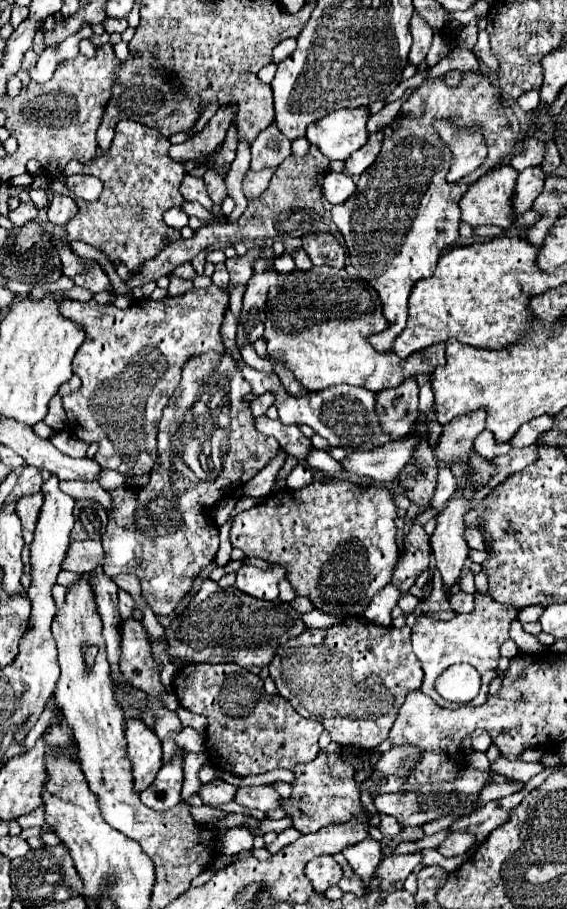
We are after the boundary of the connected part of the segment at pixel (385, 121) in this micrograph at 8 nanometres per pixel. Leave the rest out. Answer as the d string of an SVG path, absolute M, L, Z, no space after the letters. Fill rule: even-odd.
M414 88L407 89L402 98L393 101L393 103L389 103L389 105L385 105L379 113L371 115L369 121L367 121L369 133L375 133L375 131L381 131L383 127L387 127L387 125L397 117L399 109L401 109L403 103L409 98L409 95L411 95L413 91L415 91Z

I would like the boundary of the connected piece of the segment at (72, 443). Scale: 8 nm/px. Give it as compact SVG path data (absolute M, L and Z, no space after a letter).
M63 429L63 431L57 431L49 437L49 441L63 453L67 453L69 457L85 457L87 455L87 445L81 443L71 431Z

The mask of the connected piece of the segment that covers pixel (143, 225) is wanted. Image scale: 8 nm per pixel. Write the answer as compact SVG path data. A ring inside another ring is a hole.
M123 119L115 127L111 149L91 163L81 165L81 173L95 175L105 185L97 201L87 203L75 197L65 187L63 179L55 179L51 189L55 193L73 197L79 205L79 213L67 223L67 241L83 241L101 251L109 261L119 261L131 273L137 273L145 261L155 259L171 241L181 239L181 231L163 221L163 213L169 207L181 205L185 201L179 191L181 181L187 175L185 163L171 159L169 147L169 139L157 133L157 129Z

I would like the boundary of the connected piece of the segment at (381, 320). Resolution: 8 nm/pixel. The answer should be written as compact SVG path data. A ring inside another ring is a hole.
M311 267L309 271L293 271L289 275L279 277L279 287L273 287L267 297L267 323L265 323L265 341L267 353L271 357L281 359L297 377L297 381L309 391L321 391L331 385L347 383L359 385L369 391L383 391L399 387L405 379L417 377L419 373L433 375L433 369L445 365L445 347L427 347L417 351L411 359L399 359L393 351L379 353L371 347L369 337L385 331L387 319L381 311L381 299L365 279L349 277L345 269L335 267Z

